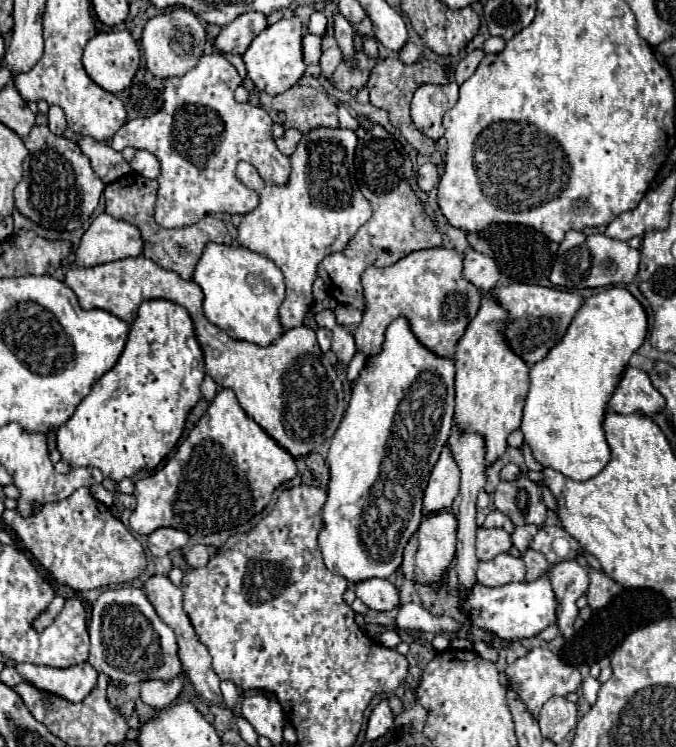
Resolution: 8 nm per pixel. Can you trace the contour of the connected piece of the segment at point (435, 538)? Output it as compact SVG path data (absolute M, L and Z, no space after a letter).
M440 509L440 513L428 513L428 517L422 519L418 531L410 537L406 549L404 549L404 563L402 563L402 573L412 579L412 581L420 581L420 583L436 583L442 579L442 573L446 571L446 567L450 565L450 561L454 559L454 551L456 551L456 515L454 511L448 509Z

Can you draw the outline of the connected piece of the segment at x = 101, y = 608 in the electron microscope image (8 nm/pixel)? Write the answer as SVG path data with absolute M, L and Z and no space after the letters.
M120 587L102 591L92 607L88 633L92 643L88 663L98 673L106 673L110 679L140 683L144 679L172 679L182 673L176 635L158 617L142 589Z

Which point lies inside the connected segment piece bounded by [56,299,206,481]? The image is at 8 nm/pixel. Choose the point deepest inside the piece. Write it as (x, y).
(133, 417)

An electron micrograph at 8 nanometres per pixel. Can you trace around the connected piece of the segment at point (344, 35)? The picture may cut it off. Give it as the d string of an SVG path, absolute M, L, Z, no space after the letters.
M334 13L334 37L346 57L346 63L350 63L354 59L354 43L352 43L354 35L352 33L354 33L352 25L340 13Z

